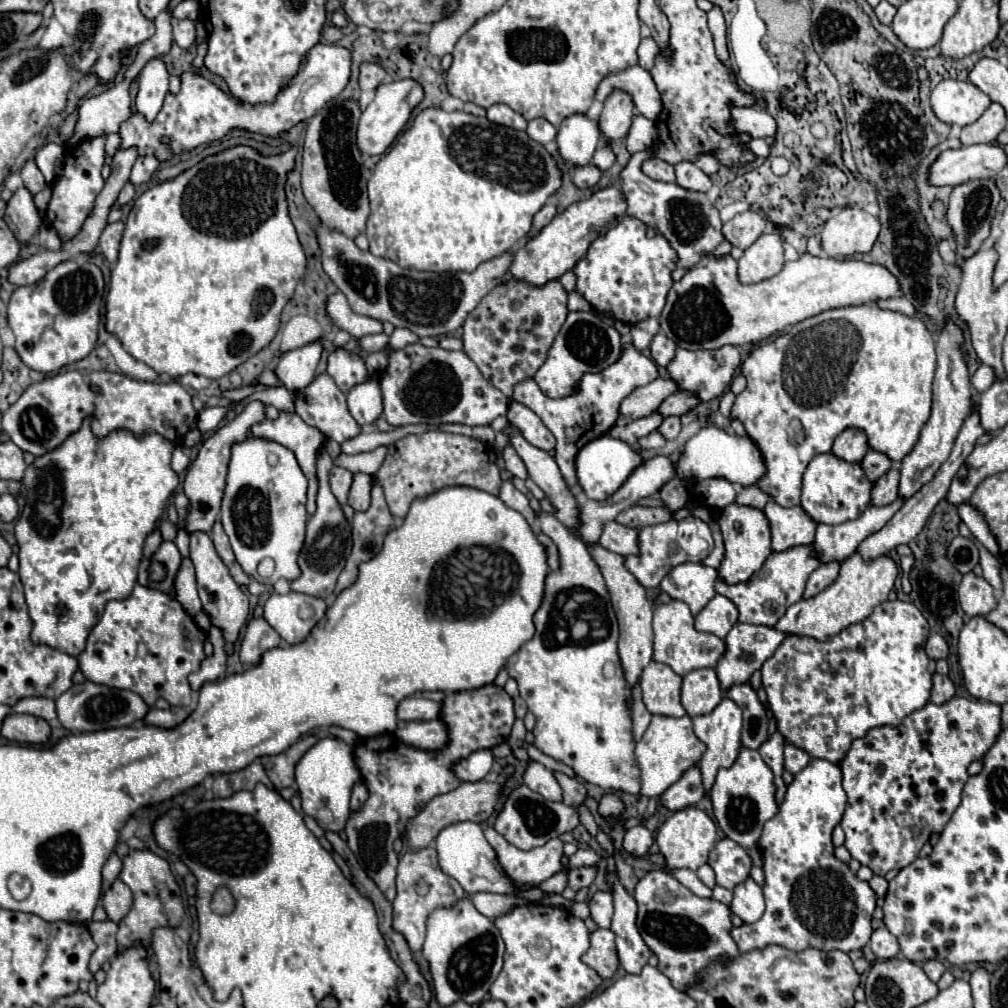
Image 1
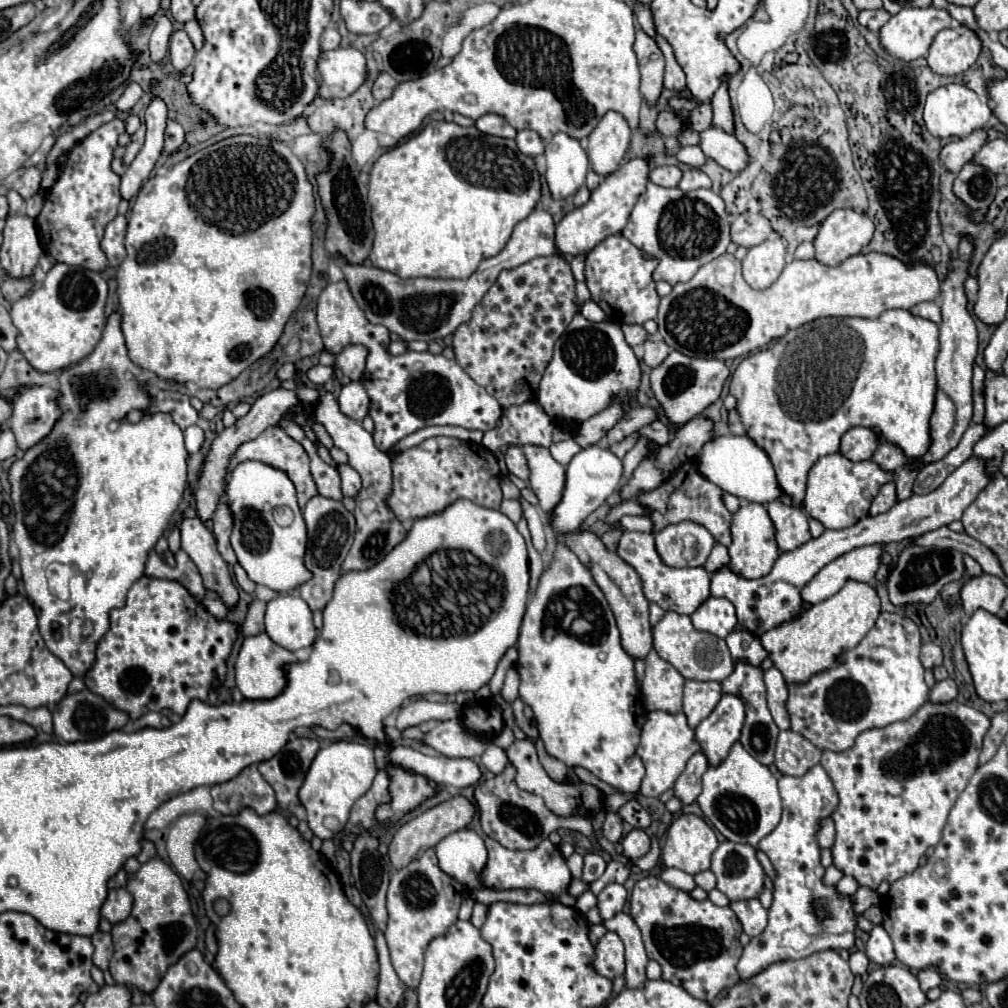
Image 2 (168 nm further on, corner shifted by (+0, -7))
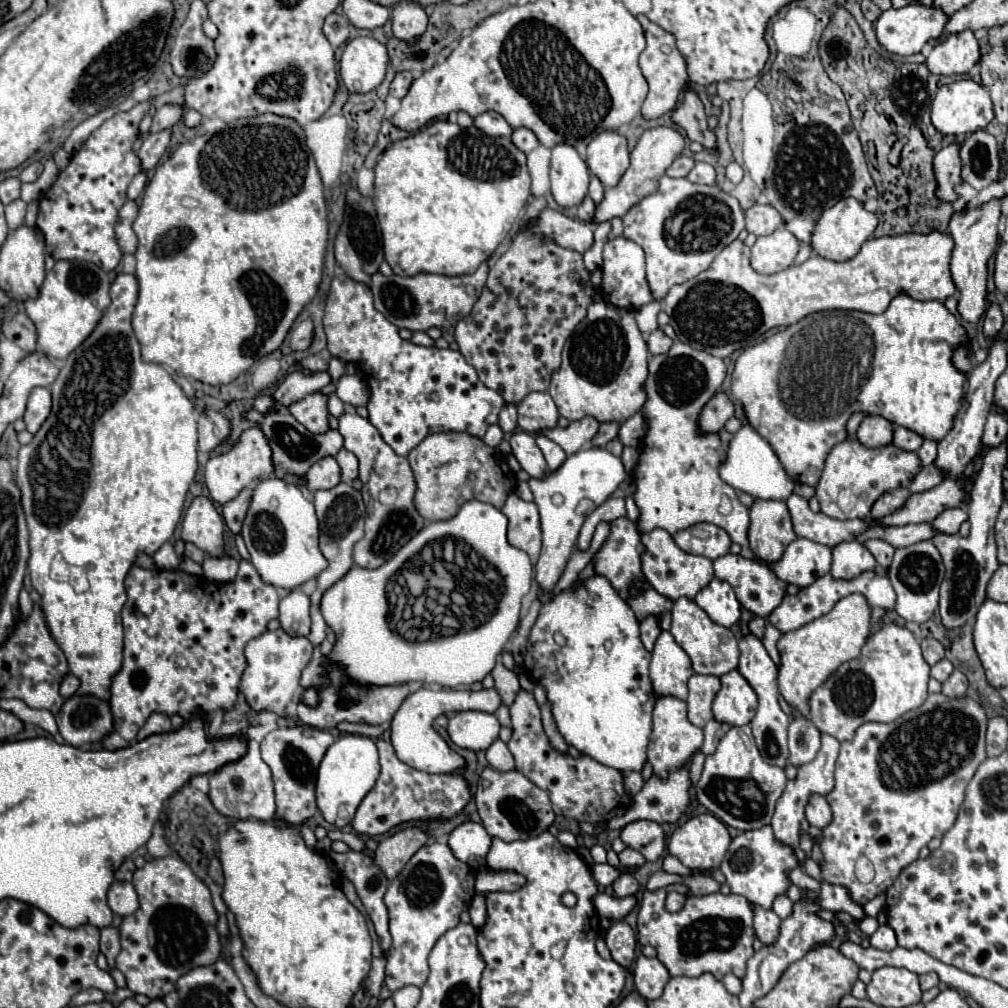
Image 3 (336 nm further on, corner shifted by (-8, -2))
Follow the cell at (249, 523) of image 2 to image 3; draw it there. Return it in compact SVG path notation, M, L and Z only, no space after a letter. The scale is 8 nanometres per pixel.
M280 478L260 480L254 488L250 510L244 518L242 536L250 552L250 562L266 584L276 588L296 588L310 578L316 578L326 566L326 558L318 548L318 518L312 500L304 498L302 490Z

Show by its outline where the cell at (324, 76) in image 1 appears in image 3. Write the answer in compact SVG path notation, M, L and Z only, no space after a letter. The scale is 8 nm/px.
M362 36L346 44L340 58L340 76L348 92L370 92L378 88L386 76L388 52L376 38Z

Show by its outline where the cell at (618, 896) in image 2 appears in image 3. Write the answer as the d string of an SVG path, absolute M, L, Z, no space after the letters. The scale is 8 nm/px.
M622 874L620 878L616 878L616 882L612 884L614 888L614 896L630 896L638 892L638 880L632 874Z

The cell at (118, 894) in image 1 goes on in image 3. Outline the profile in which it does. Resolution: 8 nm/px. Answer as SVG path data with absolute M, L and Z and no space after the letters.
M112 882L108 890L108 906L114 914L130 916L134 910L138 910L138 894L132 886L132 882Z

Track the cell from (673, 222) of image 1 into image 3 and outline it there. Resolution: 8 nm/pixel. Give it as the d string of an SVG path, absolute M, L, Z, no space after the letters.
M662 176L656 194L642 198L636 206L632 206L624 214L622 220L624 220L624 238L636 242L646 254L646 280L648 280L652 298L662 302L672 286L684 284L686 280L704 272L712 264L716 254L722 248L726 248L732 240L738 238L740 230L744 228L744 210L740 208L734 196L722 192L718 186L694 184L688 178Z

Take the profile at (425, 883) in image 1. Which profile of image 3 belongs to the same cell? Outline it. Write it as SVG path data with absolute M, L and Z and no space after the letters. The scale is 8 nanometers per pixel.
M428 842L422 846L390 882L384 904L388 908L388 930L392 948L386 962L386 988L396 992L404 986L422 986L428 978L428 954L436 940L450 928L458 926L460 914L474 896L474 870L460 862L448 844Z

